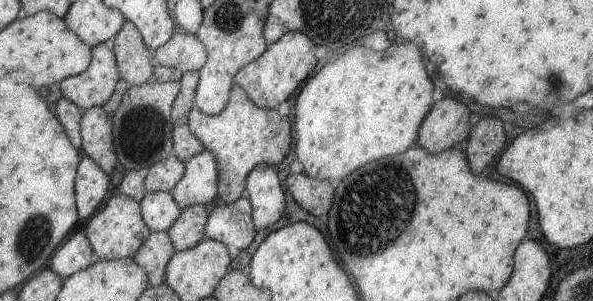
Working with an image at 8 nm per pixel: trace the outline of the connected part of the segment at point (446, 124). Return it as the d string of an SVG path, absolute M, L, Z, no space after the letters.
M444 98L432 104L424 120L420 123L416 145L422 147L430 154L438 154L446 149L452 149L454 144L467 140L471 125L468 123L470 113L468 108L454 98Z

